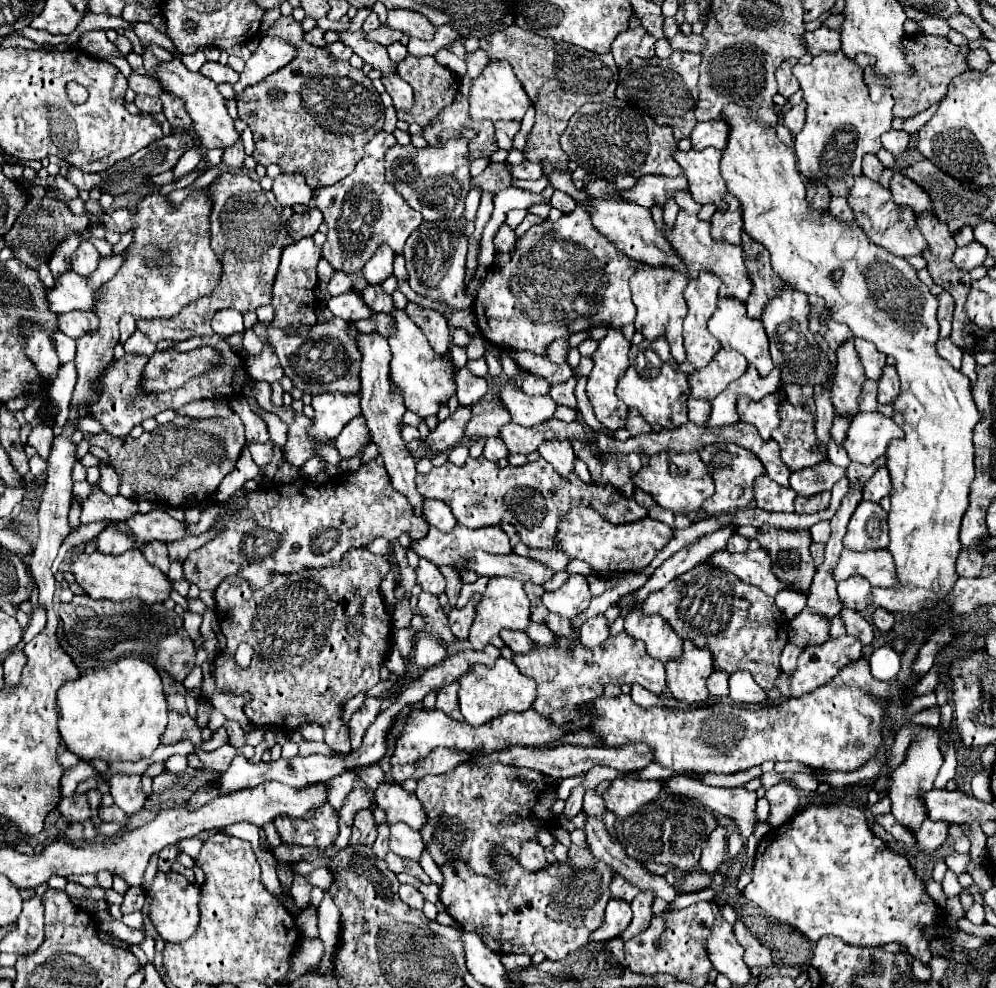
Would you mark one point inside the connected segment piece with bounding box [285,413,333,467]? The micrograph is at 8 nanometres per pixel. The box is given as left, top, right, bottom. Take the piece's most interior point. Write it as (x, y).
(300, 446)

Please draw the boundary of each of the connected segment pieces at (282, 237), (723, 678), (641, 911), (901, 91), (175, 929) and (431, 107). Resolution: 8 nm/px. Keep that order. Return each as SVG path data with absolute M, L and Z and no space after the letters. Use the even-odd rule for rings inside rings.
M223 172L210 185L212 186L209 186L209 197L213 202L209 217L211 249L215 251L223 267L221 281L213 293L189 303L171 319L137 319L137 329L145 337L153 339L153 343L161 339L183 341L193 335L211 335L211 319L217 311L235 307L237 311L247 313L255 311L261 305L267 305L271 301L271 291L279 269L281 253L285 245L295 243L295 239L287 231L283 207L275 201L275 195L271 191L261 189L259 181L251 179L249 175L245 177L241 173ZM214 182L217 185L213 185Z
M713 671L707 679L707 687L709 687L711 695L727 697L729 695L729 675L723 671Z
M639 893L633 901L631 901L631 909L633 909L633 921L631 925L621 933L623 941L629 941L631 937L637 937L641 931L645 931L649 927L649 921L653 917L651 913L651 901L655 899L655 895L649 893Z
M911 35L909 43L909 63L917 67L917 75L905 79L905 75L897 75L893 81L893 115L895 117L913 117L925 109L929 109L933 103L939 103L947 95L947 85L955 75L961 75L967 71L967 47L953 45L947 37L939 35Z
M159 871L151 883L149 897L151 897L149 919L165 941L181 943L197 931L199 927L199 885L189 883L181 873Z
M407 55L399 65L397 65L399 75L413 87L415 93L415 105L413 111L397 111L397 117L403 121L411 121L411 123L419 123L423 129L429 127L433 123L433 119L455 101L457 93L459 93L459 83L457 83L457 75L455 71L451 71L447 65L437 63L437 59L431 57L411 57Z

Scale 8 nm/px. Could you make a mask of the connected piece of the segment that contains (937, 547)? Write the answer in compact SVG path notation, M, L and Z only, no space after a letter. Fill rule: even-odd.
M737 103L725 105L721 111L729 127L727 147L721 161L721 177L727 183L731 195L743 205L743 229L771 253L771 263L775 271L789 283L793 289L805 295L819 295L825 299L827 307L833 309L833 319L849 325L855 337L867 339L877 345L885 355L895 357L897 373L901 379L901 395L893 403L895 415L893 421L905 431L905 439L889 443L887 451L887 469L891 473L893 491L891 491L891 511L889 511L889 551L897 565L897 575L901 585L893 589L871 589L871 607L885 607L893 613L909 611L915 613L923 607L933 607L939 599L949 593L949 587L957 581L955 561L961 553L959 527L961 519L969 507L971 481L975 477L973 467L973 427L979 421L979 411L971 397L969 379L949 367L945 359L937 353L939 341L939 323L937 323L937 297L929 287L917 277L917 271L903 259L887 249L875 245L867 235L857 227L857 223L841 223L831 213L809 213L805 201L805 179L797 171L793 147L777 139L775 127L767 123L757 123L751 117L749 107ZM833 269L843 269L839 283L829 279Z

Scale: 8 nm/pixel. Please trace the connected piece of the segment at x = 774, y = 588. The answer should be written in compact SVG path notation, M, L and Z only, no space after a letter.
M763 549L757 551L743 551L743 553L727 553L727 551L715 551L707 559L715 567L727 569L735 573L739 579L745 583L751 583L765 591L767 595L775 595L777 591L785 589L785 583L781 583L773 573L771 573L771 563L769 555Z

